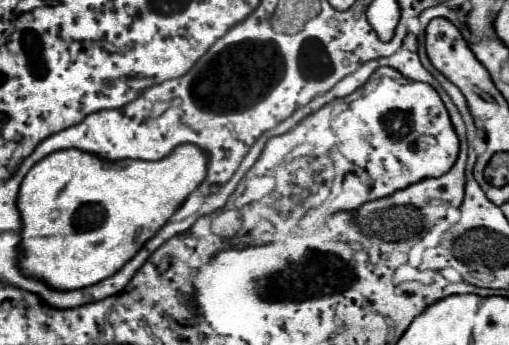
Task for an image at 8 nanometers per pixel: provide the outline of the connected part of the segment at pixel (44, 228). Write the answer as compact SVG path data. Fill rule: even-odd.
M180 145L180 149L176 149L172 157L164 157L164 161L106 161L80 149L50 153L26 173L18 191L16 207L22 221L18 269L26 277L42 281L54 291L90 287L122 269L124 263L128 263L174 215L200 181L204 181L204 157L200 157L192 145Z

